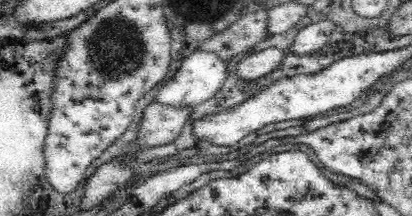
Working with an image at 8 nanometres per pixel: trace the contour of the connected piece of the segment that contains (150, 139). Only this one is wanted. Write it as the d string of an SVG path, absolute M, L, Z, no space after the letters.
M151 101L143 111L136 139L137 148L162 147L178 137L193 107L171 107L168 104Z

